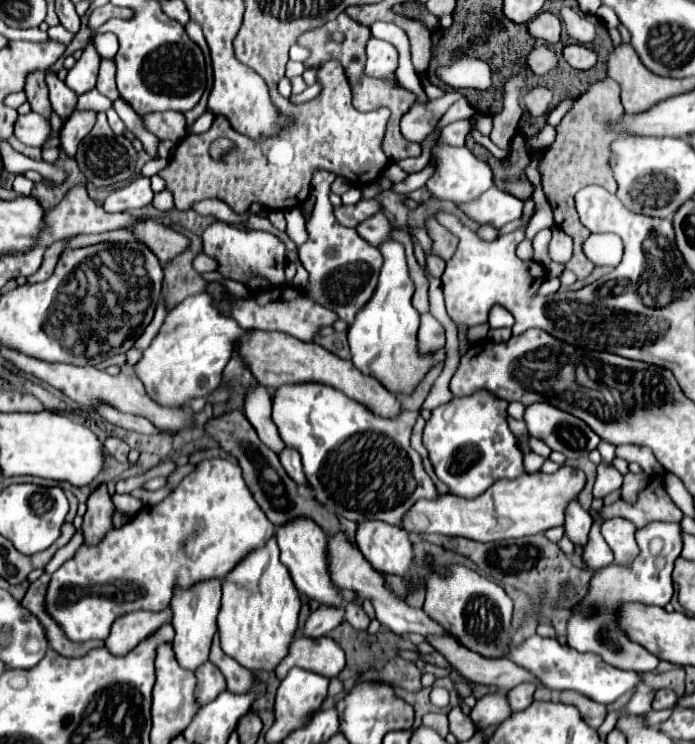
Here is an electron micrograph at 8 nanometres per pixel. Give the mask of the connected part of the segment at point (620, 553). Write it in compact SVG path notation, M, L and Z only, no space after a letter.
M611 518L601 524L601 534L609 548L615 554L615 562L625 564L639 554L639 548L635 544L635 526L625 518Z

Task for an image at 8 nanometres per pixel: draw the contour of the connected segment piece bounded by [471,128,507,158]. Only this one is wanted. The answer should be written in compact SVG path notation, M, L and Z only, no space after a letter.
M473 128L473 130L471 130L471 136L473 136L473 140L475 140L477 144L485 146L485 148L495 156L495 158L505 158L505 156L507 156L507 152L505 152L505 150L499 150L499 148L489 140L489 136L483 136L477 128Z

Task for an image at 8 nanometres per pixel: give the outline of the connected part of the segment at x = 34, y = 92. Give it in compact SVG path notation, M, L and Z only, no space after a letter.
M33 70L25 78L25 94L27 102L31 104L33 112L39 112L49 118L51 104L47 96L47 84L45 84L45 70Z

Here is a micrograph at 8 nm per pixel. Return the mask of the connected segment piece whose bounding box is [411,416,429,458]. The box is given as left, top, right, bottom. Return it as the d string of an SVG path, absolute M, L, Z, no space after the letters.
M419 416L417 422L415 422L415 428L413 428L413 436L411 436L411 446L423 456L427 458L427 450L425 450L425 444L423 444L423 426L425 426L425 420Z

